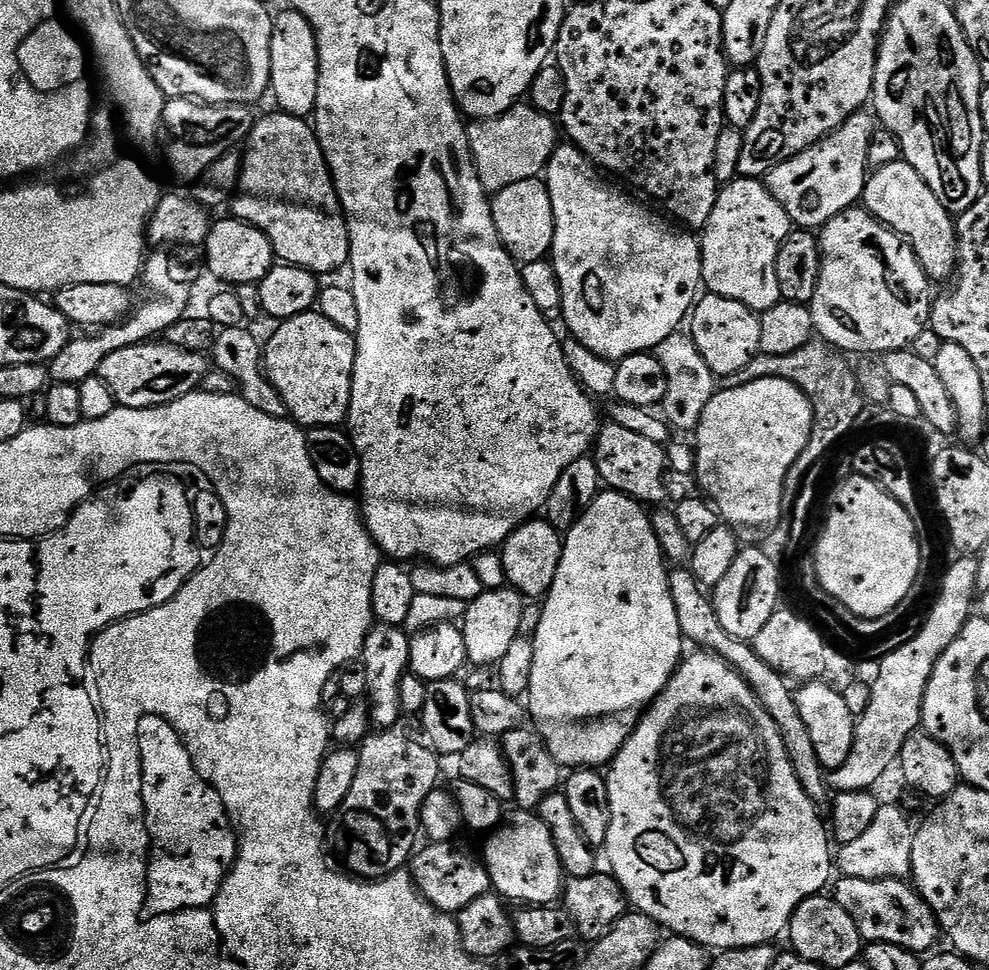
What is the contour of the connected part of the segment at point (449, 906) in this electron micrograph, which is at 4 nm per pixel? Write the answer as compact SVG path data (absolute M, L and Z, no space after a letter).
M433 840L425 843L425 848L421 847L410 861L412 881L416 884L416 889L436 908L449 914L462 911L466 906L470 906L470 902L474 902L474 898L482 898L493 891L488 867L478 855L477 849L475 852L470 845L460 843L456 840Z

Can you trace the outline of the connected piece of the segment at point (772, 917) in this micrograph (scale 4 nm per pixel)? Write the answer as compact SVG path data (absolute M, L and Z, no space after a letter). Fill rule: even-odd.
M692 650L685 655L681 660L679 668L675 674L670 678L670 682L660 691L660 697L649 704L644 715L640 717L639 722L628 736L628 741L622 746L622 750L612 760L610 767L606 772L606 779L608 781L608 793L610 794L610 834L608 835L608 843L606 851L608 851L608 864L611 875L616 877L618 883L622 886L622 890L626 894L629 905L635 911L646 914L650 918L654 918L654 922L659 924L661 929L667 930L673 936L685 936L694 942L698 942L703 948L709 950L725 950L727 948L745 948L746 946L758 946L759 944L772 944L775 941L775 936L782 937L789 931L789 924L791 916L798 909L800 903L804 899L811 896L819 896L825 891L828 879L829 884L833 879L832 868L834 872L834 848L830 843L830 832L826 827L826 820L820 817L821 809L818 807L816 801L811 800L806 794L806 790L802 790L802 782L798 782L798 774L794 774L794 766L790 766L790 754L786 754L786 742L782 742L782 734L778 730L778 726L770 714L766 714L766 708L762 706L762 702L758 702L758 698L754 694L754 690L750 690L750 686L742 678L742 674L738 674L734 669L725 662L721 656L715 656L713 652L707 650ZM740 700L748 700L748 716L744 713L744 708L740 705Z

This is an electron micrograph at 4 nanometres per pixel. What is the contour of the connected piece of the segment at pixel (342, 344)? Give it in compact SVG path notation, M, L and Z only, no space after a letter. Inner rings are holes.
M315 310L281 320L275 327L272 337L262 348L262 367L274 390L282 394L289 417L305 429L343 425L348 419L352 397L355 335L338 330L334 322L322 318L322 314Z

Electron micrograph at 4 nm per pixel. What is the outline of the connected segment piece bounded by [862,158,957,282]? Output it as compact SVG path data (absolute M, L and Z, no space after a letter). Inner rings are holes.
M901 158L898 162L890 162L890 166L875 169L864 181L862 204L875 220L885 224L891 232L897 232L902 239L908 241L922 270L928 275L929 281L937 282L936 280L944 280L947 276L949 279L955 273L957 238L953 213L947 212L942 206L942 202L938 202L938 198L934 198L934 190L930 190L930 186L926 186L926 182L918 174L918 170L914 170L914 166L910 166Z

